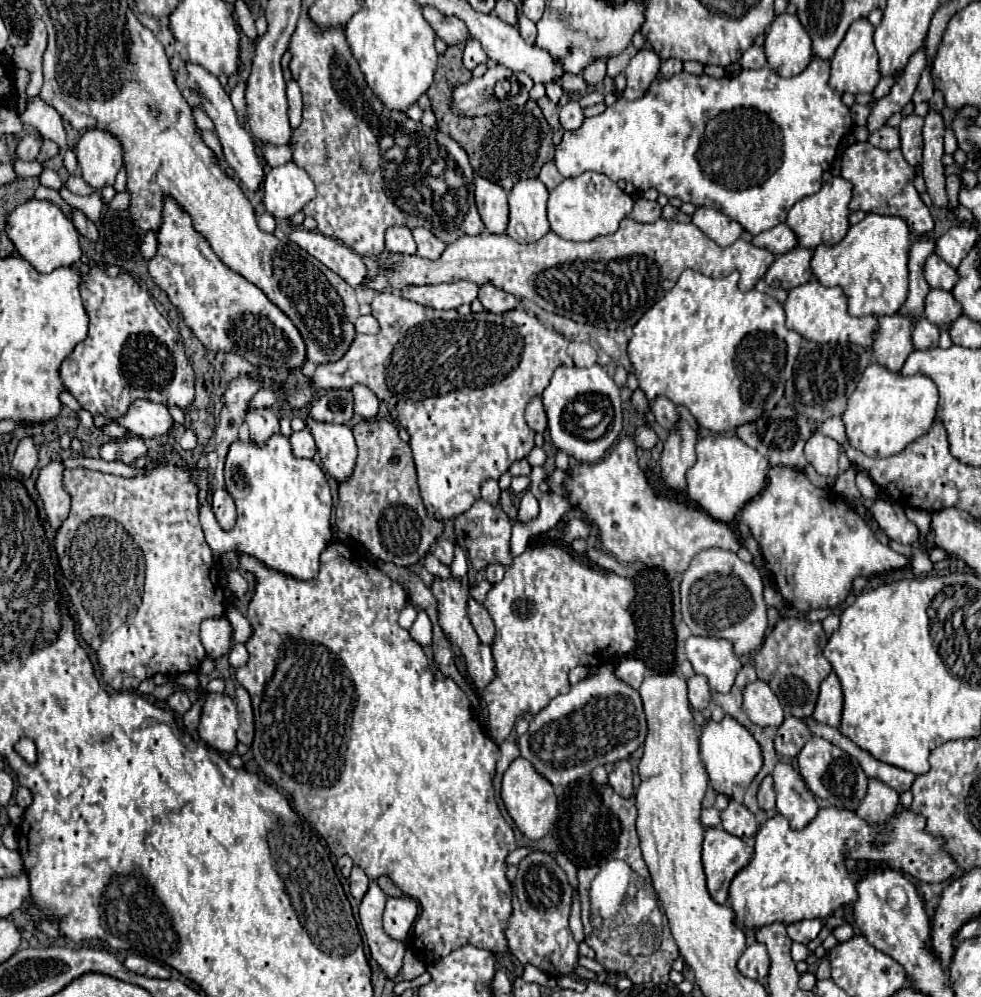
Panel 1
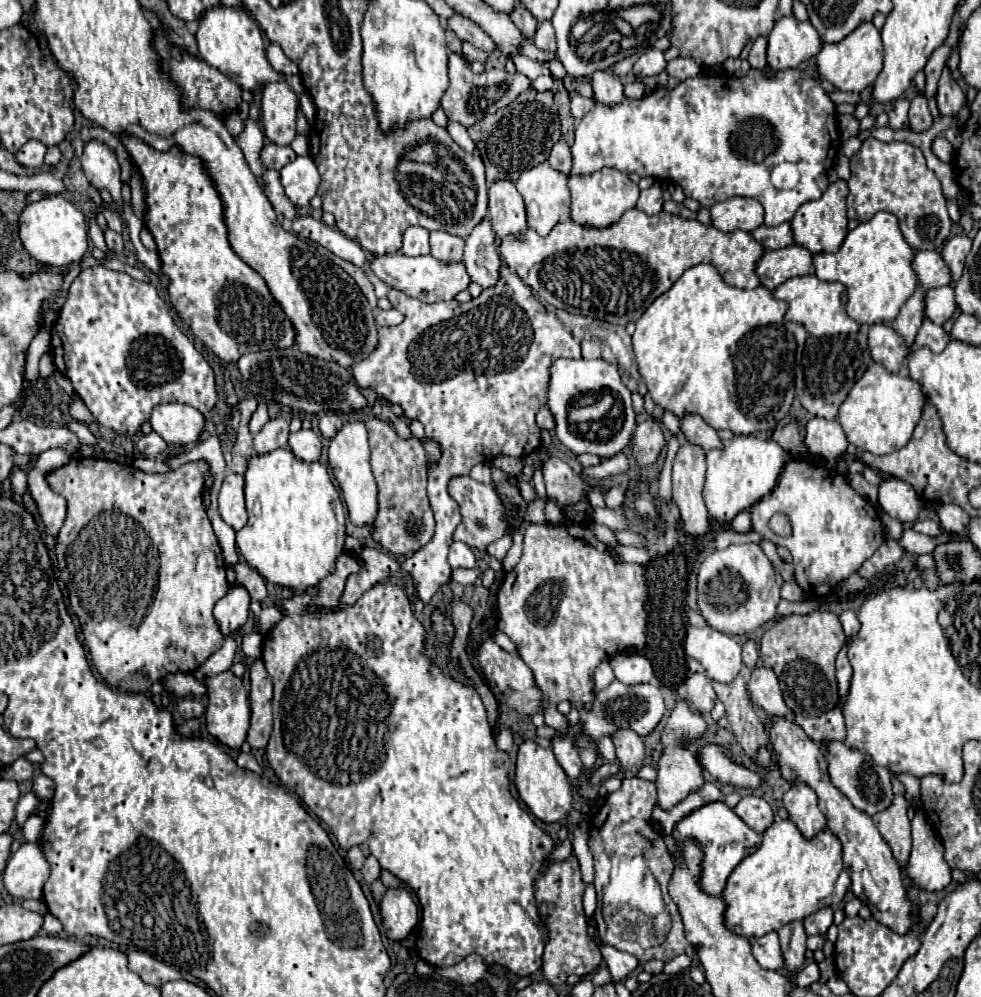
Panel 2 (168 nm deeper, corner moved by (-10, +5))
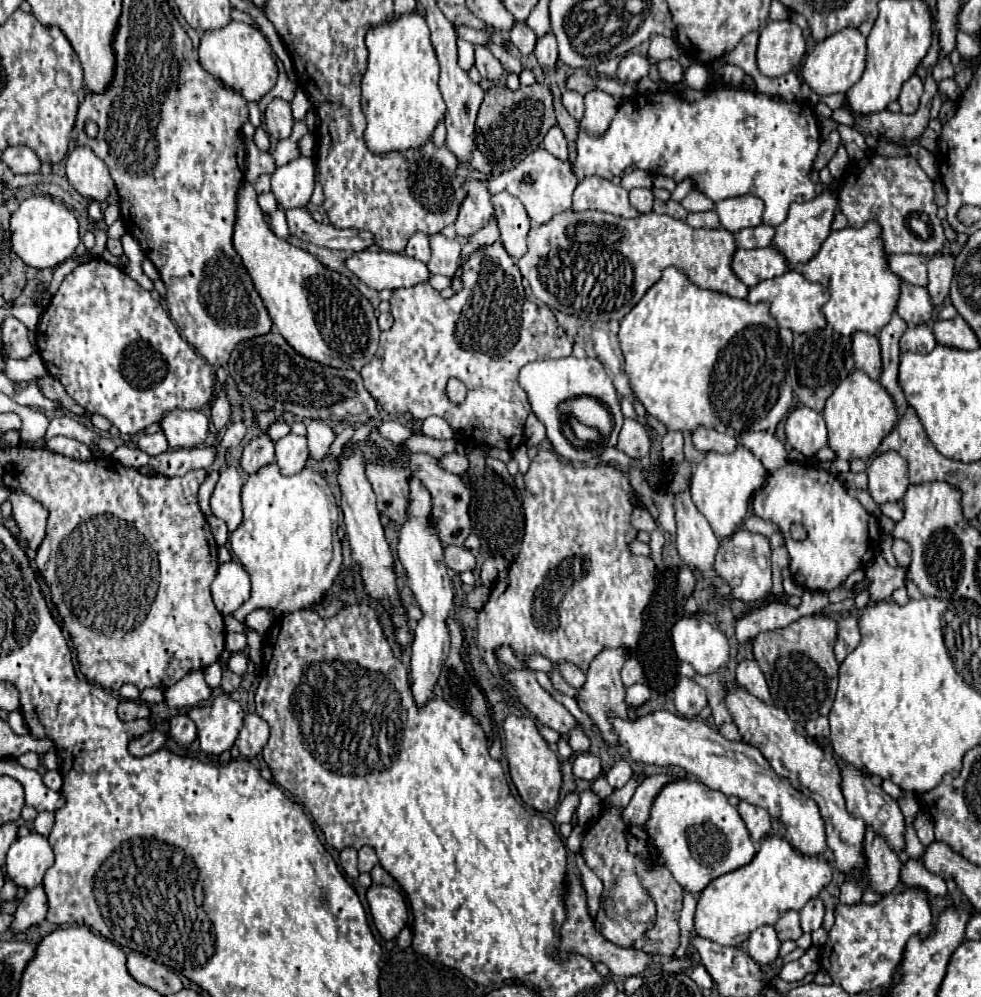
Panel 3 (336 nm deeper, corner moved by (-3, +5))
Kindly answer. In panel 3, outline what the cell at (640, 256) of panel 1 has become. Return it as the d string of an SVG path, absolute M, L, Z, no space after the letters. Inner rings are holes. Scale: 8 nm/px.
M567 210L553 216L547 224L533 226L527 236L527 246L529 252L515 264L519 266L523 278L529 282L531 292L551 310L559 310L583 320L621 320L633 308L633 304L637 304L637 300L641 300L641 296L661 278L661 272L667 266L687 274L687 278L699 288L721 292L731 298L745 298L749 292L749 288L731 270L731 256L737 246L729 230L697 230L667 214L649 212L627 220L605 212Z

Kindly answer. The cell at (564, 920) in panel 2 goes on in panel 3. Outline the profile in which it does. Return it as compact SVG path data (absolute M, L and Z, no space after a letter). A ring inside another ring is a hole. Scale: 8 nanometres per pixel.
M567 876L567 888L569 888L567 902L565 902L565 906L567 906L567 920L561 926L561 956L567 956L567 952L571 952L571 950L573 952L581 952L585 958L589 958L593 962L603 962L611 970L611 974L621 976L621 978L637 976L645 968L649 968L651 954L647 954L643 950L637 950L637 948L623 948L623 946L617 946L617 944L605 940L601 930L595 926L593 918L589 916L585 890L583 890L581 880L577 876Z

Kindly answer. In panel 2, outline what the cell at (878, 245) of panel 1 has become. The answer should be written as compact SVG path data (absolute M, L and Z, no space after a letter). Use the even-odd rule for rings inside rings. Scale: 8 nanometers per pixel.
M878 212L868 222L858 224L848 232L838 252L814 254L814 270L820 280L842 282L848 292L846 312L860 324L892 322L900 306L912 296L918 286L918 276L912 268L914 250L900 232L898 218L890 212Z

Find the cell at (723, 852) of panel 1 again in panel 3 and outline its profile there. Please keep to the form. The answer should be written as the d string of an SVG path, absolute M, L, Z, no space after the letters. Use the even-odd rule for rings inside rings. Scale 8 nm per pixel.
M691 774L667 782L653 798L647 834L665 860L663 866L693 896L699 896L711 880L747 866L757 854L757 844L751 840L737 808L729 804L727 796L709 790Z

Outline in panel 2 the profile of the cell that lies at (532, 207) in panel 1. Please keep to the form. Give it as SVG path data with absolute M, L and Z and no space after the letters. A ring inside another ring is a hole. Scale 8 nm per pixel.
M548 162L538 164L536 168L530 168L528 172L524 172L524 176L520 176L520 180L516 182L518 192L522 194L524 202L526 202L526 220L528 226L532 230L536 230L540 236L548 236L550 230L568 218L568 208L570 208L570 192L566 186L568 176L564 176L562 172L556 172L554 168L550 168Z

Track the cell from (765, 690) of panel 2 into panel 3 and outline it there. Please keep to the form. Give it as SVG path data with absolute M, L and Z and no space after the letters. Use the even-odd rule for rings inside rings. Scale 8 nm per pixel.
M741 660L739 666L737 666L737 682L747 688L753 696L757 696L759 700L763 702L769 702L769 688L767 688L767 682L765 682L765 676L759 668L759 664L755 660Z

